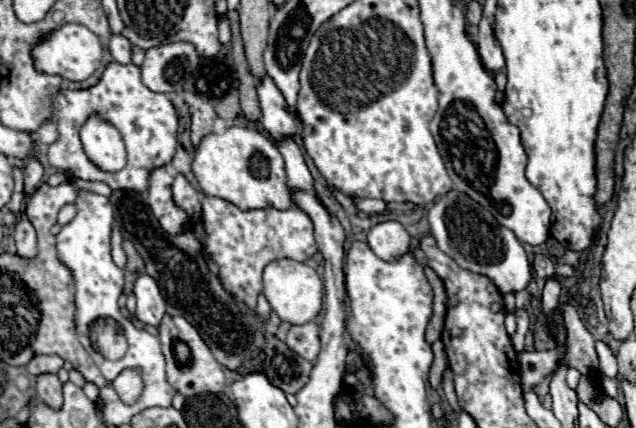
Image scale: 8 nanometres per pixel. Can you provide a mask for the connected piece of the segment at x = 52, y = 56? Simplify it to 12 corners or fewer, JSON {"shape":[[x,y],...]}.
{"shape":[[84,25],[46,33],[32,59],[48,75],[88,79],[100,39]]}

